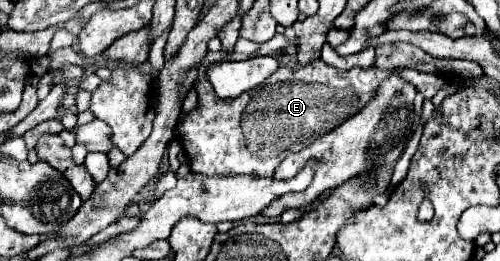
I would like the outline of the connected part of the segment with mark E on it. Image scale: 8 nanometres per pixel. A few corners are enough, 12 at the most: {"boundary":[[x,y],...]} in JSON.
{"boundary":[[321,59],[219,99],[199,63],[177,139],[193,173],[271,177],[371,101],[391,75],[423,97],[453,77]]}

